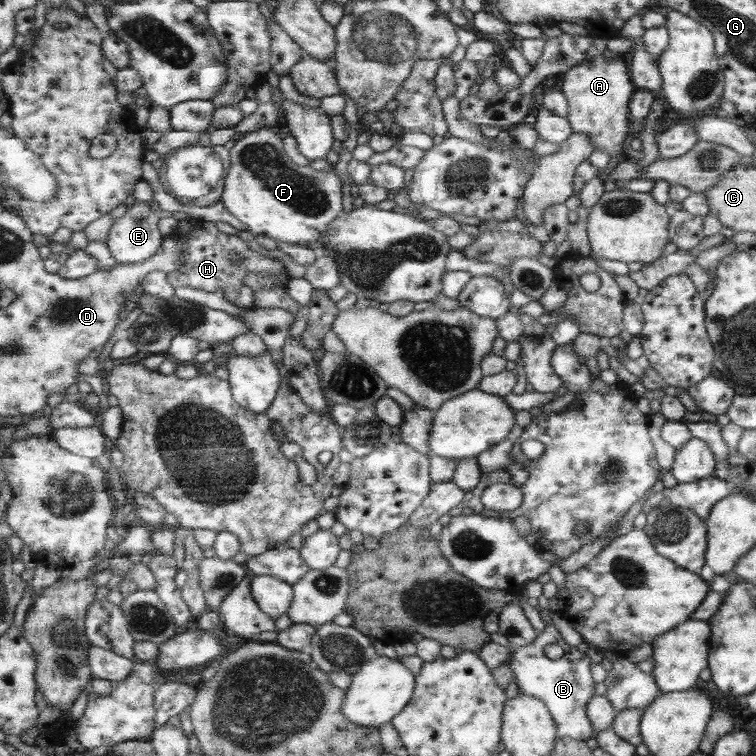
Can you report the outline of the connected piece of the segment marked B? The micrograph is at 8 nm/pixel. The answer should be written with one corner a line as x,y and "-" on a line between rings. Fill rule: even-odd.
545,625
534,643
515,647
510,666
519,692
539,697
546,705
551,720
557,726
557,736
584,740
592,737
595,732
586,714
587,701
597,695
595,676
591,676
591,664
595,664
595,660
587,656
587,651
579,652
575,644
567,644
567,640
563,640
563,632
559,632
559,628
-
551,644
557,644
563,649
560,658
551,660
551,656
547,656
547,648
551,648

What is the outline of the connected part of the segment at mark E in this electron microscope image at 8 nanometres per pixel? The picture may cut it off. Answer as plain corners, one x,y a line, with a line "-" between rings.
135,202
124,215
116,218
109,231
108,248
112,256
121,264
139,264
153,258
161,248
163,234
159,232
159,215
149,202

